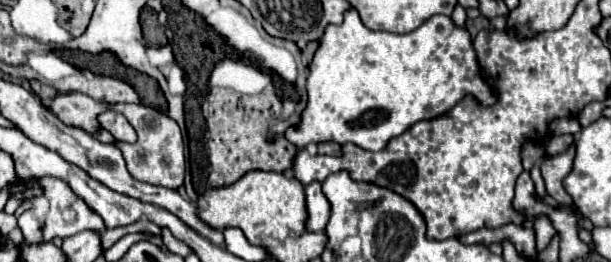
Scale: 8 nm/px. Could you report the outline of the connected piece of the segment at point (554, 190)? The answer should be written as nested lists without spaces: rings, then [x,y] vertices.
[[[570,147],[566,153],[560,155],[550,155],[542,161],[540,169],[542,169],[542,177],[546,181],[546,191],[550,197],[554,197],[560,205],[564,207],[572,207],[574,201],[572,197],[564,191],[562,181],[564,177],[572,171],[572,161],[574,161],[574,147]]]

